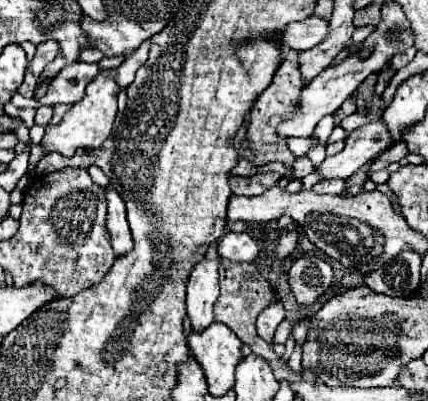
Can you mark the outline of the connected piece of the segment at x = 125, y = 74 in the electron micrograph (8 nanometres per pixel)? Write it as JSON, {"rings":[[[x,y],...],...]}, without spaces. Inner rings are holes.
{"rings":[[[147,40],[141,48],[137,48],[137,52],[133,52],[131,56],[127,56],[125,62],[115,70],[115,78],[121,84],[121,88],[127,88],[133,82],[135,72],[139,70],[139,66],[145,64],[147,54],[149,54],[149,44],[151,44],[151,40]]]}

